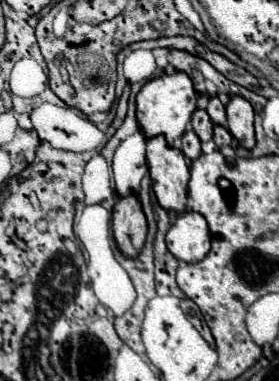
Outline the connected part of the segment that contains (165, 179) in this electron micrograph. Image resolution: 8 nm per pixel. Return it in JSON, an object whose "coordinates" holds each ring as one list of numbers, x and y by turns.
{"coordinates":[[163,135,147,139,147,165,153,191,165,211,181,213,187,205,187,159,179,149,171,149]]}

